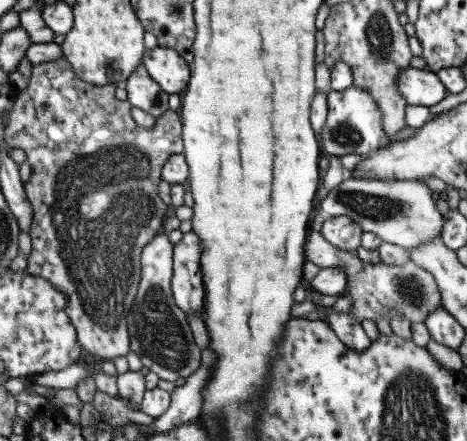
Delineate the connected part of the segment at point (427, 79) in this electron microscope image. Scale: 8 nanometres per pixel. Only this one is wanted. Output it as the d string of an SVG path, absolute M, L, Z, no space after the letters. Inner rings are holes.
M409 66L407 69L398 73L396 85L398 92L404 96L407 104L431 107L431 105L435 105L435 103L441 101L441 99L447 95L445 87L443 87L443 84L439 81L435 72L431 72L428 69L422 70Z

